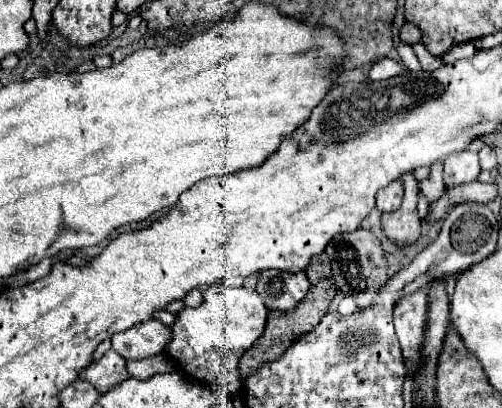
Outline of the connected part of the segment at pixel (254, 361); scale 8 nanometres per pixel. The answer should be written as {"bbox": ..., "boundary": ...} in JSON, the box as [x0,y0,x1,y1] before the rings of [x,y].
{"bbox":[239,279,335,381],"boundary":[[[325,279],[325,281],[319,281],[317,285],[313,285],[309,289],[309,293],[305,295],[305,299],[301,301],[301,305],[297,305],[293,311],[285,311],[285,313],[277,313],[277,311],[271,311],[269,313],[269,319],[267,319],[267,327],[265,327],[265,333],[259,337],[259,341],[241,357],[239,361],[239,375],[241,379],[245,381],[245,377],[249,373],[253,373],[257,367],[261,367],[265,361],[275,361],[277,357],[281,357],[281,353],[293,343],[297,341],[297,337],[303,337],[305,333],[309,333],[317,321],[327,313],[327,307],[329,303],[333,301],[333,295],[335,295],[335,287],[333,287],[333,281]]]}

